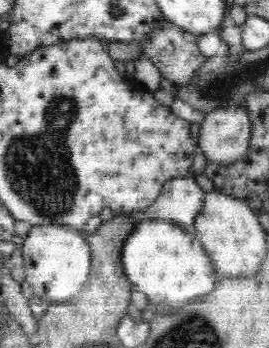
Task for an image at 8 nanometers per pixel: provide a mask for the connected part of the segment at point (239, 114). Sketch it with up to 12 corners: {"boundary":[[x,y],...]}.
{"boundary":[[246,106],[215,108],[198,149],[212,164],[233,164],[249,149]]}

